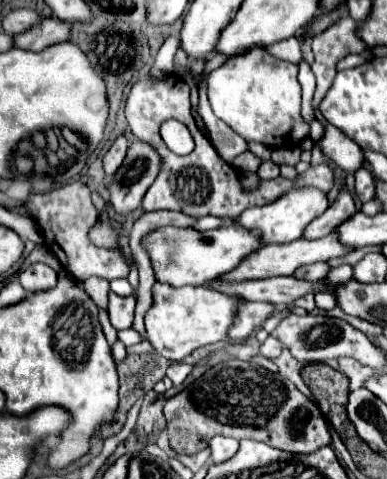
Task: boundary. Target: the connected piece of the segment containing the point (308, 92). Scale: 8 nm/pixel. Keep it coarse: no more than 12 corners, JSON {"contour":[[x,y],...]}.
{"contour":[[305,59],[299,63],[299,83],[303,87],[303,113],[307,123],[313,119],[311,95],[315,75]]}

